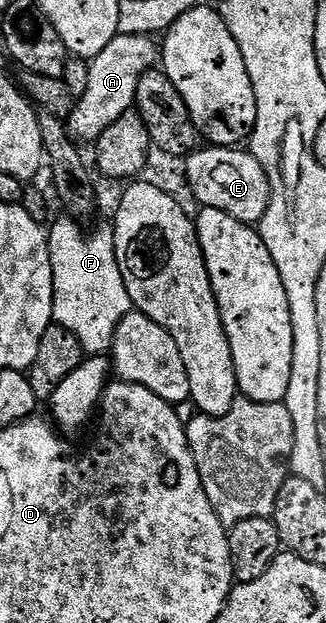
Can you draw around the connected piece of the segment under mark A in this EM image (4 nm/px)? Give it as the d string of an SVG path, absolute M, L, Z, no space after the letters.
M119 34L108 41L107 47L95 59L89 60L88 89L76 99L74 112L68 120L68 130L75 140L93 144L102 136L104 129L112 125L112 121L120 121L120 117L134 107L140 77L155 70L160 59L159 44L154 42L148 35Z

